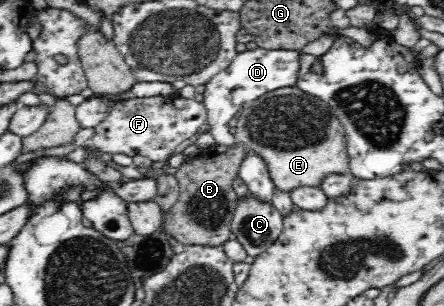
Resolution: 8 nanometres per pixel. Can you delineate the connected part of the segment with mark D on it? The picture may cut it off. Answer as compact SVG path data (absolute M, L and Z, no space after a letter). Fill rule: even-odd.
M258 47L252 51L237 53L234 60L224 71L220 71L205 83L203 93L205 108L207 109L207 121L211 125L211 134L217 145L224 147L237 147L238 141L230 134L226 125L230 119L234 119L242 109L242 103L250 103L265 93L283 87L292 87L296 83L298 66L300 65L300 50L286 49L262 49Z

